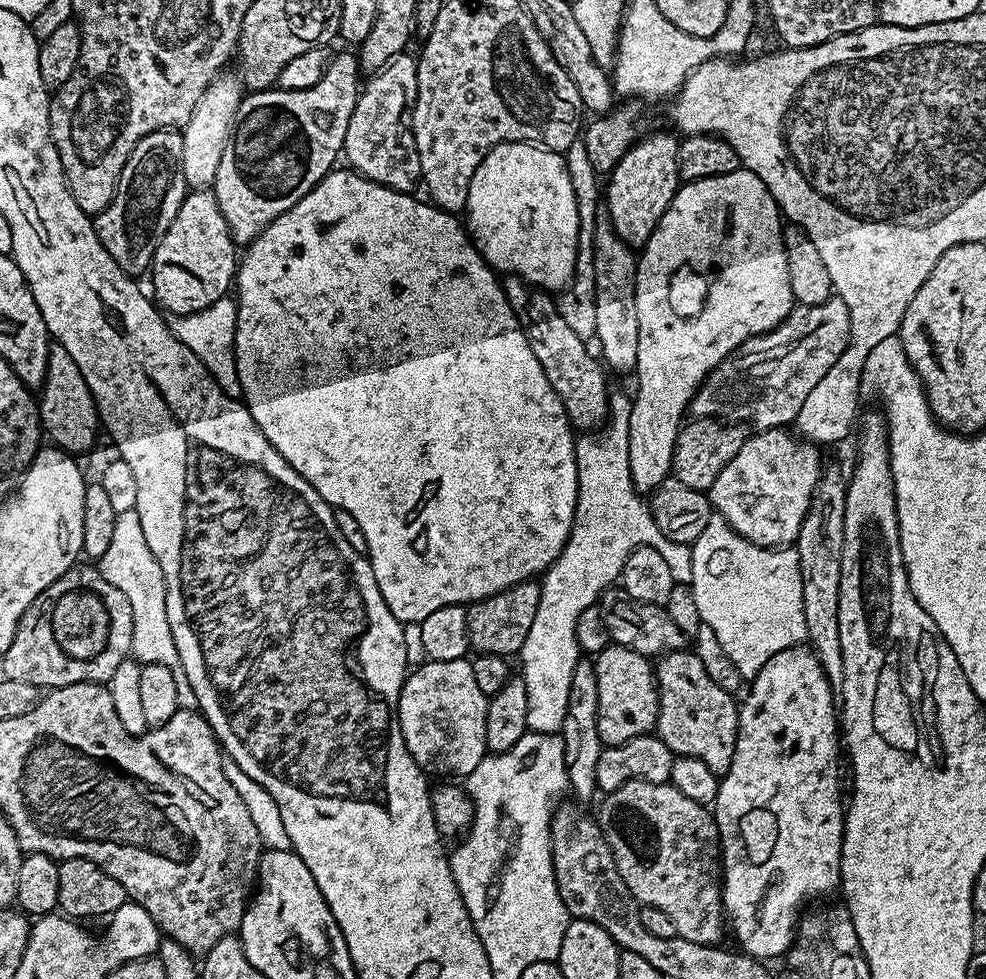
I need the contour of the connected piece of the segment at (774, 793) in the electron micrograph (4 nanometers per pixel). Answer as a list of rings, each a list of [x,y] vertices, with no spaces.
[[[808,646],[787,648],[770,658],[760,672],[751,677],[752,689],[748,692],[744,704],[739,705],[740,721],[736,735],[734,762],[730,762],[730,770],[723,776],[718,790],[718,798],[714,805],[716,825],[720,831],[720,854],[722,857],[722,903],[724,915],[730,925],[730,932],[736,935],[739,951],[747,952],[758,960],[771,961],[771,956],[783,957],[792,946],[796,934],[798,917],[807,900],[815,896],[828,896],[841,887],[840,855],[844,841],[844,818],[846,804],[840,801],[840,752],[842,756],[842,740],[838,735],[838,704],[834,699],[834,690],[828,685],[822,666],[816,653]]]

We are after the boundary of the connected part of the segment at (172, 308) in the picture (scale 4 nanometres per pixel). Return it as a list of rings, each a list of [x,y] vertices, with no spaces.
[[[197,188],[185,195],[174,222],[170,222],[154,250],[151,295],[169,317],[194,314],[229,295],[237,267],[238,245],[232,241],[226,220],[218,210],[215,194],[208,188]]]

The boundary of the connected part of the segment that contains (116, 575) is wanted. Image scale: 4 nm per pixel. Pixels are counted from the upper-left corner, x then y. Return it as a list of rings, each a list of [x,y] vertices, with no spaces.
[[[135,510],[121,512],[114,522],[114,534],[106,554],[98,561],[100,573],[122,594],[126,594],[126,602],[130,602],[132,611],[132,650],[131,655],[141,665],[161,664],[176,670],[180,668],[178,650],[174,646],[174,634],[170,634],[170,618],[166,618],[166,586],[162,566],[150,554],[150,546],[146,546],[146,534],[142,534],[142,522],[138,522]]]

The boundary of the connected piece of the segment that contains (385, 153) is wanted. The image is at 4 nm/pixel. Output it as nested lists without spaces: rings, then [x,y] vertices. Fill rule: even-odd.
[[[401,54],[395,56],[380,72],[371,73],[372,80],[359,89],[354,114],[350,114],[350,126],[346,126],[343,159],[348,159],[347,167],[353,172],[365,176],[367,180],[378,182],[390,190],[398,190],[409,194],[415,193],[421,187],[420,159],[414,142],[414,134],[410,123],[410,109],[416,101],[418,90],[418,74],[416,73],[417,57]]]

